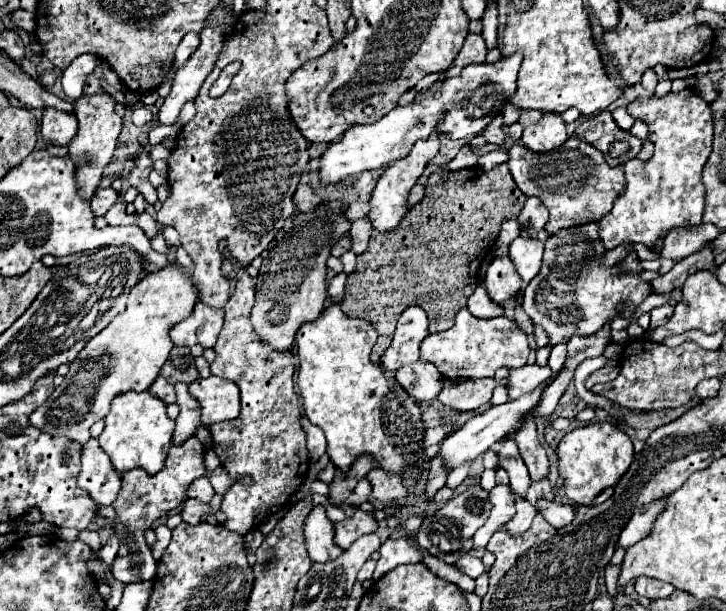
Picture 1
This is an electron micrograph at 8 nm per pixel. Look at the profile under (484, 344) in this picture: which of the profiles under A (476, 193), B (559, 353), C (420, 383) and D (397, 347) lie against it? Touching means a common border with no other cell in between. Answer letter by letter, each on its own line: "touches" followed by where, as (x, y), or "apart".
A: touches (454, 318)
B: apart
C: touches (435, 367)
D: touches (419, 345)

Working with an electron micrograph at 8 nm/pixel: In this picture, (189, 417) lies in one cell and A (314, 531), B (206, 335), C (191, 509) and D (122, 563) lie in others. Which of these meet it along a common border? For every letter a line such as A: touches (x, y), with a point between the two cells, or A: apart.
A: apart
B: apart
C: apart
D: touches (184, 441)

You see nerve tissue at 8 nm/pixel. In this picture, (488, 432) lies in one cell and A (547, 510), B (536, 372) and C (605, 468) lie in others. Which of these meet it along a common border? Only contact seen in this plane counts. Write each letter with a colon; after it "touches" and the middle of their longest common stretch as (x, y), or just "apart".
A: apart
B: touches (528, 393)
C: apart

